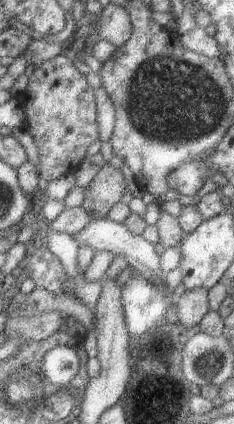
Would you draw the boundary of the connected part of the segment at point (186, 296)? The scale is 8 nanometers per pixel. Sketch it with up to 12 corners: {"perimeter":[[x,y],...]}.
{"perimeter":[[187,289],[175,304],[187,329],[210,312],[210,291]]}

